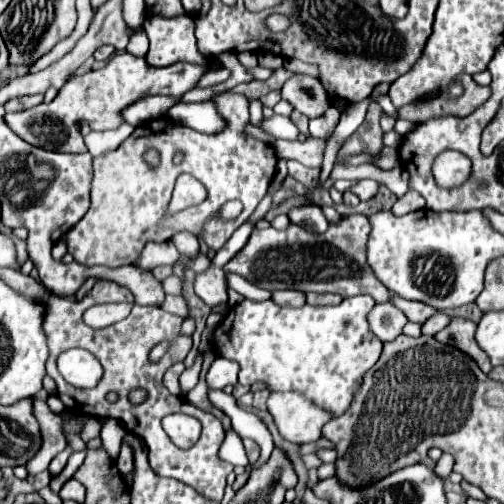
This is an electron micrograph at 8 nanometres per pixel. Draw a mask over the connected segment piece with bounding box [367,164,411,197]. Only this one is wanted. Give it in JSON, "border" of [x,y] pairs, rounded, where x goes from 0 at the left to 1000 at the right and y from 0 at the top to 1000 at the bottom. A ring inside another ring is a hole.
{"border":[[[728,325],[728,355],[740,355],[768,367],[788,391],[800,391],[815,375],[812,371],[812,343],[796,327],[764,339],[738,325]]]}

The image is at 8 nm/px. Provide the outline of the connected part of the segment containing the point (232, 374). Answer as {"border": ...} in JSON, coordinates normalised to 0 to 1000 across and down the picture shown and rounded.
{"border":[[[427,712],[407,744],[411,768],[415,772],[442,772],[450,764],[466,764],[470,736],[474,736],[470,720],[458,720],[454,712]]]}

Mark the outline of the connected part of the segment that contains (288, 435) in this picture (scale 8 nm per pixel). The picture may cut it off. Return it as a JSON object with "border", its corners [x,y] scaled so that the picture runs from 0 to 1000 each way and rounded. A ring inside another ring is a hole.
{"border":[[[538,780],[530,792],[530,815],[538,819],[554,863],[577,879],[621,879],[637,863],[637,847],[649,839],[649,815],[633,815],[621,800],[609,800],[593,780]]]}

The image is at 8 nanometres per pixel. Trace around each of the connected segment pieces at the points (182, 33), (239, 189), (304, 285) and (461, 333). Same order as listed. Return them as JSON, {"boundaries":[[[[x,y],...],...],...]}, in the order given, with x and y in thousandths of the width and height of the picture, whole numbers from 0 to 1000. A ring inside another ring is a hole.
{"boundaries":[[[[304,30],[288,38],[284,58],[300,81],[292,125],[300,133],[323,133],[351,121],[403,125],[403,109],[391,97],[387,77],[387,42],[375,30],[359,34],[319,34]]],[[[442,185],[442,188],[423,192],[423,200],[431,204],[431,220],[450,240],[446,260],[435,268],[407,268],[407,264],[375,256],[367,248],[351,248],[343,240],[331,240],[331,236],[308,236],[308,240],[296,240],[296,244],[272,252],[228,300],[185,315],[181,411],[169,423],[169,431],[153,446],[145,446],[141,458],[133,462],[133,498],[145,506],[145,514],[153,522],[165,522],[173,530],[185,530],[185,526],[212,526],[212,530],[260,526],[276,510],[276,498],[288,490],[292,478],[335,478],[351,458],[379,458],[391,466],[403,454],[403,478],[423,494],[438,494],[454,478],[462,458],[502,427],[502,419],[510,415],[514,399],[526,391],[530,371],[546,347],[546,327],[550,327],[546,300],[538,288],[518,284],[518,280],[490,272],[482,264],[486,244],[494,244],[494,196],[486,188]],[[296,296],[315,300],[315,315],[319,315],[315,327],[304,331],[304,339],[296,339],[296,323],[284,312]],[[347,304],[363,308],[363,319],[355,327],[343,323]],[[359,343],[387,347],[411,371],[411,395],[399,407],[363,415],[347,427],[331,427],[339,379],[343,379],[351,347],[359,347]],[[458,395],[474,395],[482,403],[482,419],[466,435],[442,438],[431,431],[431,423]]],[[[724,427],[681,431],[673,446],[657,446],[649,462],[625,466],[585,450],[581,442],[565,458],[502,454],[490,486],[442,530],[450,542],[470,542],[494,562],[546,577],[546,573],[589,573],[589,577],[653,577],[677,589],[700,589],[712,581],[736,585],[748,601],[776,601],[772,573],[744,550],[728,522],[728,478],[736,442]]],[[[903,629],[879,657],[871,657],[871,665],[863,665],[863,673],[871,673],[875,681],[911,688],[915,696],[923,696],[950,720],[958,740],[970,740],[978,732],[978,724],[974,724],[966,700],[958,700],[958,692],[946,685],[942,657],[946,657],[946,645],[938,637]]]]}

